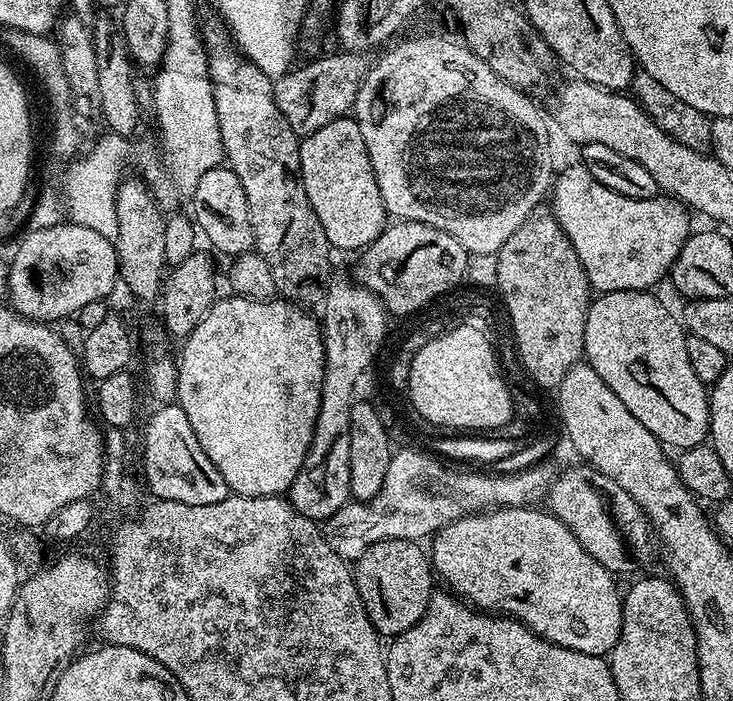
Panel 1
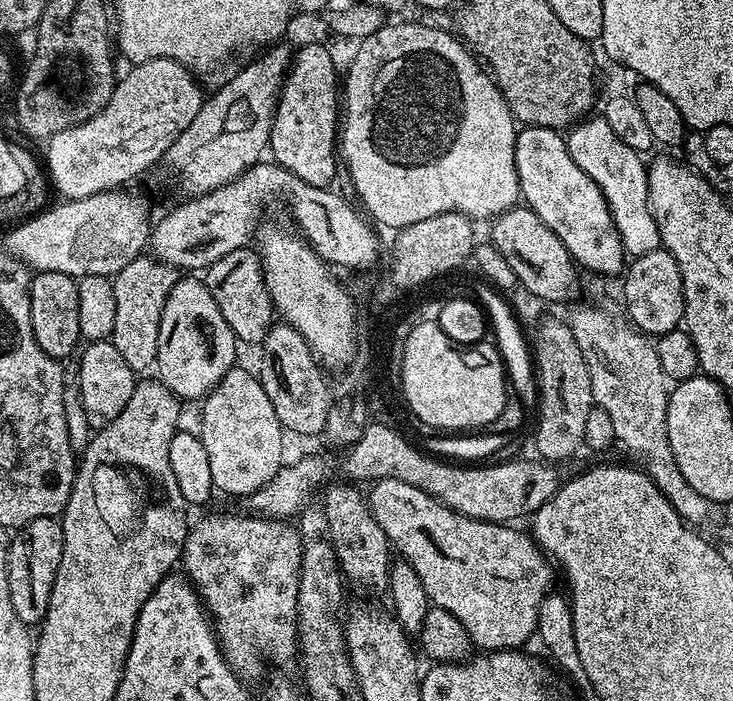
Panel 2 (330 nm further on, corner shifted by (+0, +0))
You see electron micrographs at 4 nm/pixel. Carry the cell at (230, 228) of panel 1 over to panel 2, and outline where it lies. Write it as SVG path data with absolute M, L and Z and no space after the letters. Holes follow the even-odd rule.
M251 247L230 250L226 258L218 258L218 262L209 266L202 279L210 294L214 294L214 302L218 302L218 310L222 310L222 318L226 318L230 330L234 330L237 341L241 345L263 345L266 334L274 323L274 309L270 294L266 290L266 278L259 251Z

